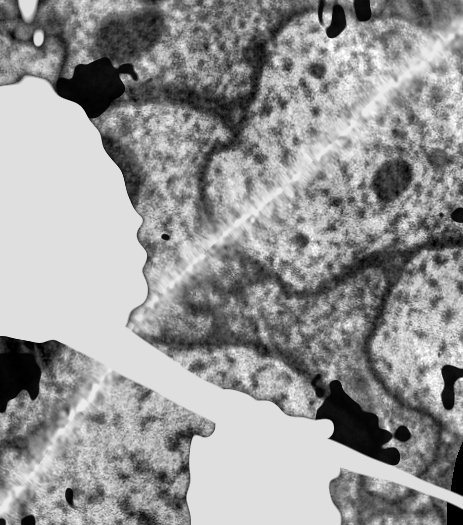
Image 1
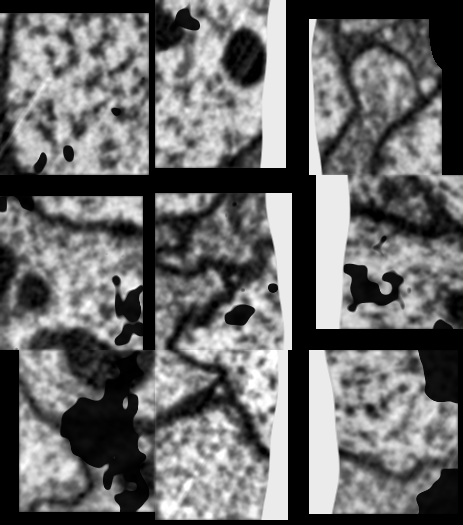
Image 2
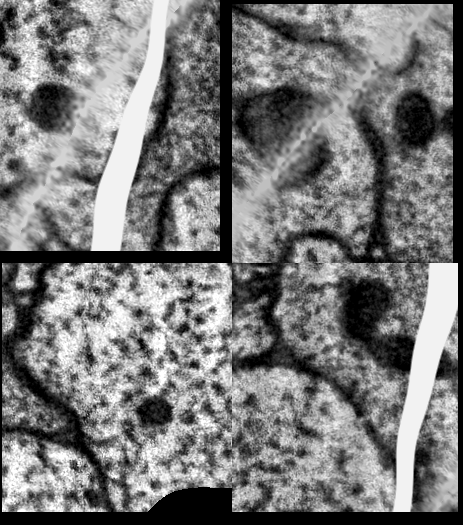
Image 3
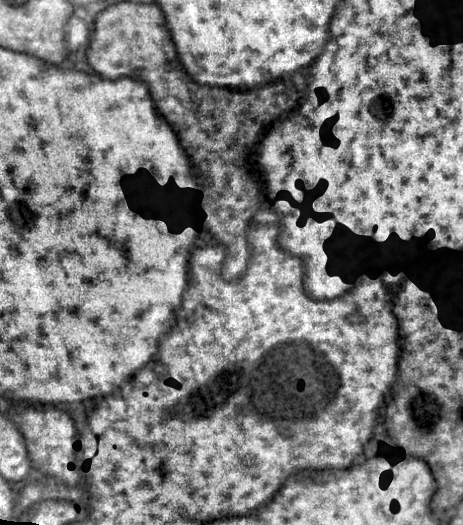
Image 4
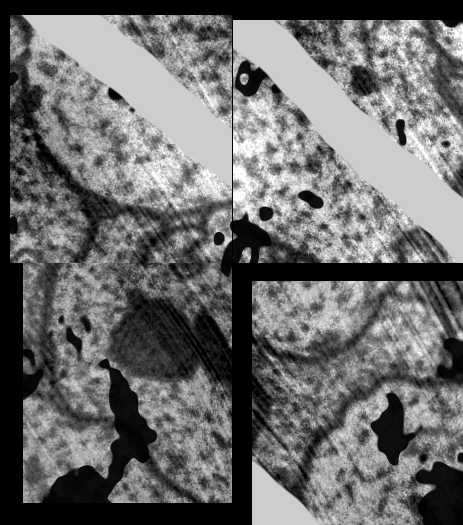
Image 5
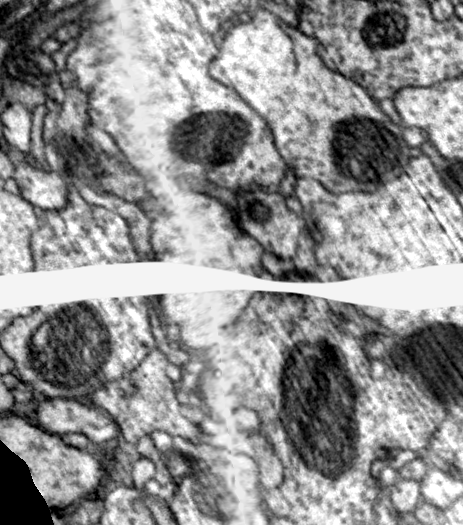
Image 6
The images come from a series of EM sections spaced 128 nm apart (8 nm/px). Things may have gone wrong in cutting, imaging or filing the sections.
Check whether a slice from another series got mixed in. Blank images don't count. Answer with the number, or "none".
6

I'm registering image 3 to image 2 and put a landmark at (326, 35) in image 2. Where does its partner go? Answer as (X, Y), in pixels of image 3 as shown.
(20, 165)

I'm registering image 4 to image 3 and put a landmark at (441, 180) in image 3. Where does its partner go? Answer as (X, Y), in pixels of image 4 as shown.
(444, 355)

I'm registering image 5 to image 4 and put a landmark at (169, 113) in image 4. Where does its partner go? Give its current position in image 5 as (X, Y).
(358, 400)

